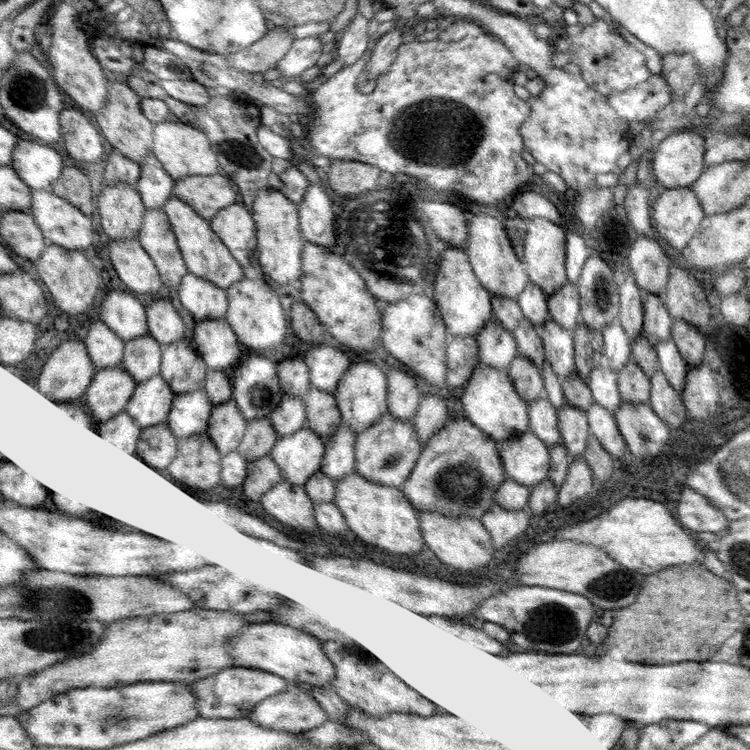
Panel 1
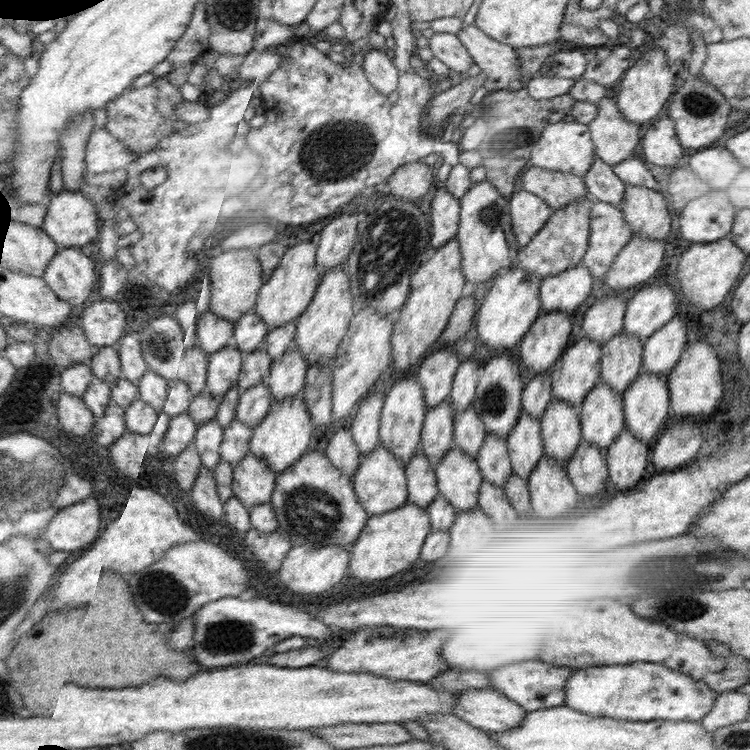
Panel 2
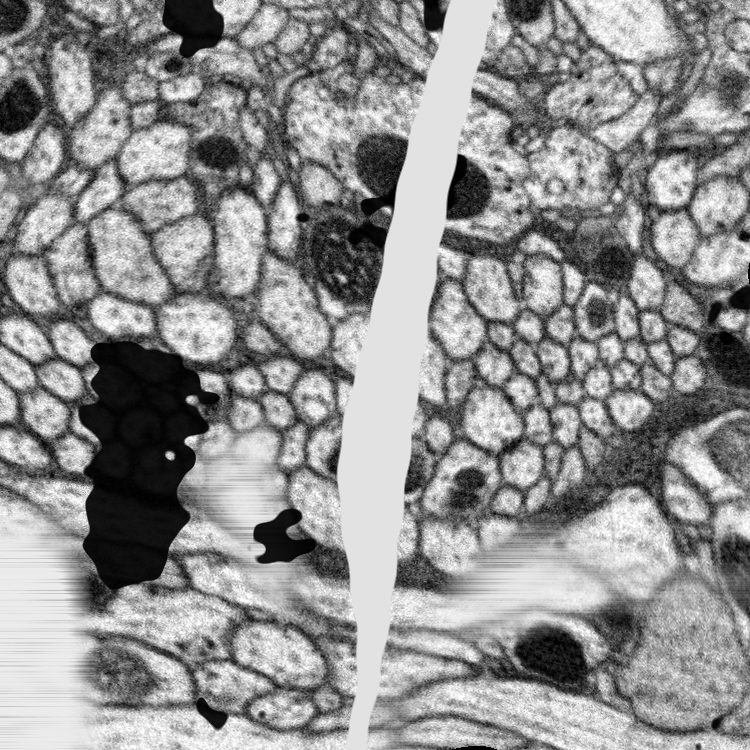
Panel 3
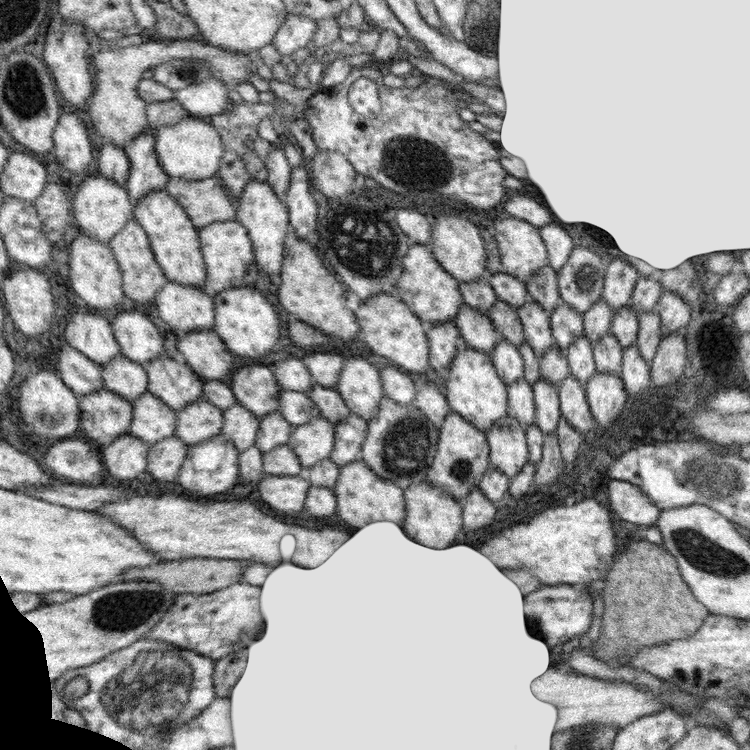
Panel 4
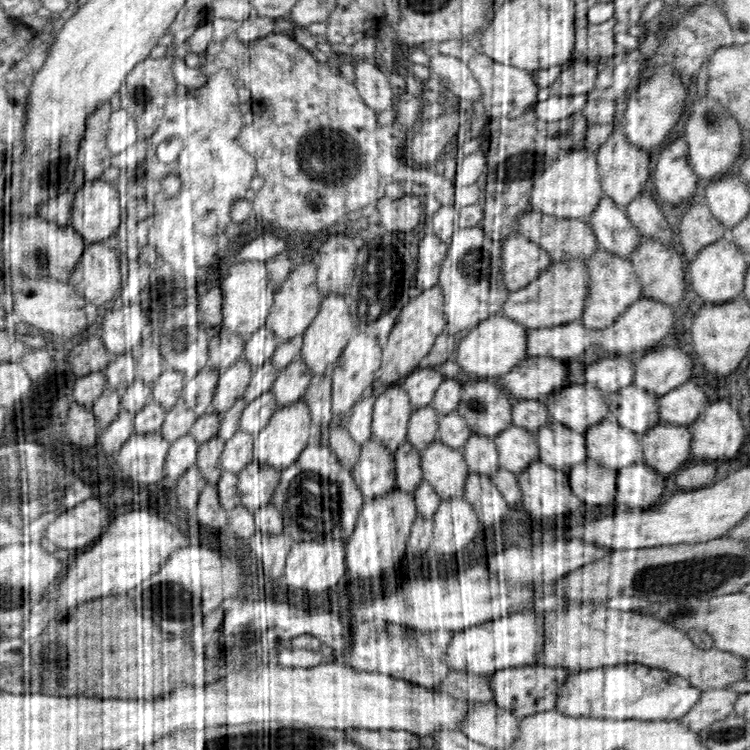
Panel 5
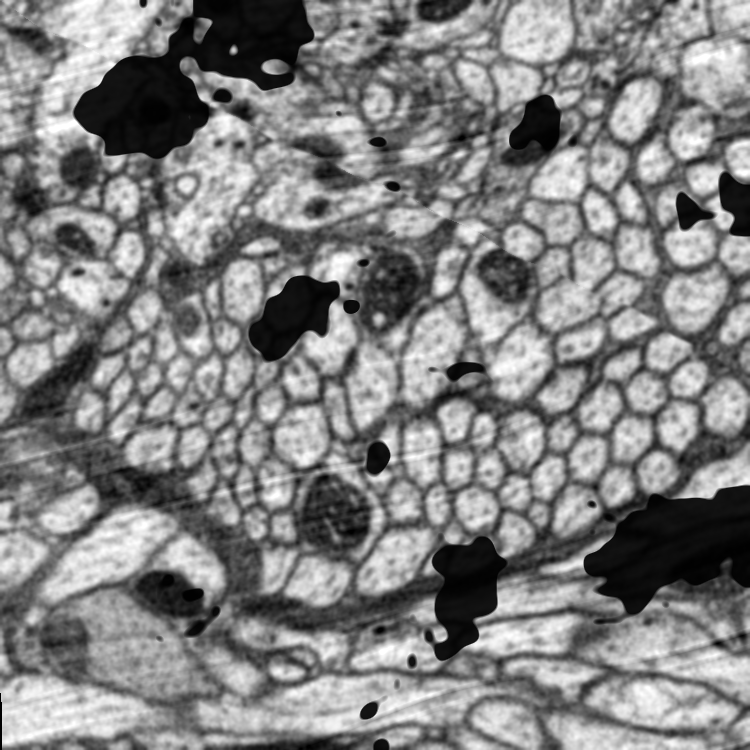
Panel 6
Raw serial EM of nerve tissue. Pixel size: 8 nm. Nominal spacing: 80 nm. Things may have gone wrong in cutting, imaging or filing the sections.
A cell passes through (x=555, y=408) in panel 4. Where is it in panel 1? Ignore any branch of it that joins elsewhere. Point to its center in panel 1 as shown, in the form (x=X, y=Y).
(x=574, y=425)

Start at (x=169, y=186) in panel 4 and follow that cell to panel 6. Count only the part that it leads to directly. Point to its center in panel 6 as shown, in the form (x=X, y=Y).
(x=560, y=222)

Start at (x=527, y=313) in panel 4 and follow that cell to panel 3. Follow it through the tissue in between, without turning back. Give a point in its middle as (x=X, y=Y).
(x=554, y=359)

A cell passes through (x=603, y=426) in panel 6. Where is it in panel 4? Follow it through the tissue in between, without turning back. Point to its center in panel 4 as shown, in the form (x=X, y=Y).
(x=176, y=384)

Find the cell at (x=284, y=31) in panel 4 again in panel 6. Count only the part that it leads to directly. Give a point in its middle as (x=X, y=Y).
(x=515, y=84)

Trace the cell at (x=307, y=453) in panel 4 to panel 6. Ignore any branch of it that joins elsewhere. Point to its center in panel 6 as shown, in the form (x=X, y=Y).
(x=475, y=507)

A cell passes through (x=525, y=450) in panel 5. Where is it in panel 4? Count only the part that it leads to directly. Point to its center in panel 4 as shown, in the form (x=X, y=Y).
(x=241, y=425)

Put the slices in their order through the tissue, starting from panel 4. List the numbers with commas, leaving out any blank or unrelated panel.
4, 3, 1, 2, 5, 6

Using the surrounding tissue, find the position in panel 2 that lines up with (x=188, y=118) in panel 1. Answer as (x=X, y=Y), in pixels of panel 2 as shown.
(x=549, y=113)

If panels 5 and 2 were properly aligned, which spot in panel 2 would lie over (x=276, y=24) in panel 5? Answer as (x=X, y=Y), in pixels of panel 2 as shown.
(x=292, y=32)

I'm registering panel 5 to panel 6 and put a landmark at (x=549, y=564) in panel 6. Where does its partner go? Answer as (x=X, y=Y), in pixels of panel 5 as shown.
(x=526, y=553)

